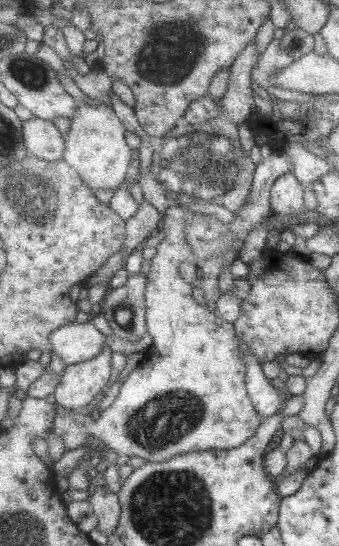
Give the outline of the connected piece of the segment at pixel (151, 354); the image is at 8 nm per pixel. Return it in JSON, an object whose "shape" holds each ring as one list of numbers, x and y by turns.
{"shape":[[170,207,163,219,163,230,165,231,166,237,157,246,158,255,154,257,151,265,151,274,149,275,150,285,147,291,147,302,149,303,149,333,154,339,152,349,146,353,145,359,137,368,131,371,127,380,121,384,121,392,117,396,116,401,108,409,103,411,98,419,92,419,91,415,88,415,85,411,80,412,78,410,68,410,67,408,58,415,55,423,55,433,65,441,64,447,66,449,73,450,84,447,88,444,88,439,93,436,105,442,109,448,113,451,115,450,119,455,141,457,148,462,160,462,170,460,177,455,188,452,208,451,210,449,224,450,242,446,256,433,258,426,262,423,263,419,258,416,258,412,256,412,249,398,248,376,246,375,247,367,241,354,241,345,239,344,239,338,236,337,234,324,214,315,206,306,198,304,194,298,192,298,193,287,191,283,186,282,182,271,180,271,180,268,182,268,184,264,196,264,196,255,192,255,194,250,191,248,187,238,187,221,191,221,193,217,195,217,193,212,186,209,186,207]]}

